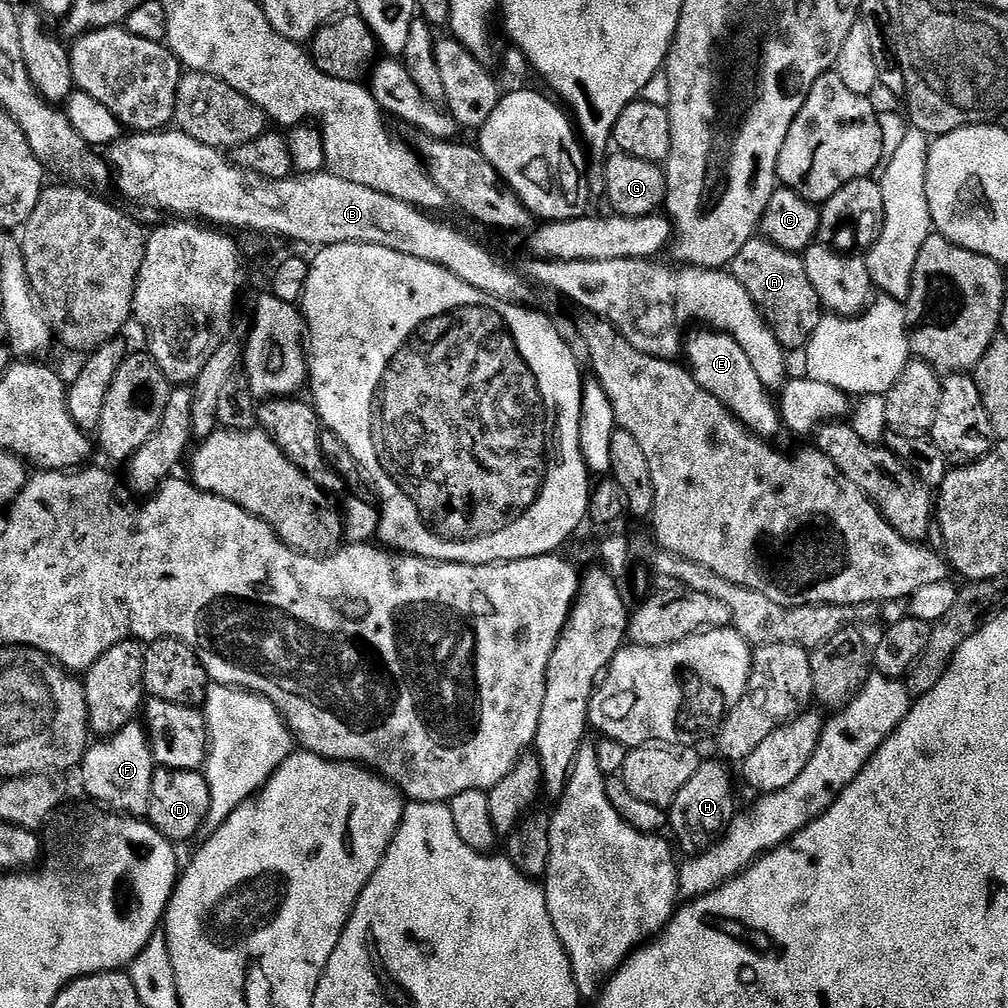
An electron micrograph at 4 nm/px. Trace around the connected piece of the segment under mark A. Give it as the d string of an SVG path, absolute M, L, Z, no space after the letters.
M754 238L750 242L746 242L746 246L742 246L742 250L738 250L738 254L732 259L730 271L738 278L738 282L742 282L742 286L746 286L750 298L760 309L764 319L768 321L768 325L776 331L778 342L788 350L803 349L814 334L814 330L818 330L818 322L822 315L820 299L806 274L803 259L797 253L782 250L768 240Z

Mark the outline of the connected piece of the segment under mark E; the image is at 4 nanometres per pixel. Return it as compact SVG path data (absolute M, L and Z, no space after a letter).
M700 326L697 332L687 333L686 336L686 356L688 352L687 367L692 373L692 377L700 383L702 390L706 390L710 394L714 394L714 398L718 398L718 402L722 402L724 407L742 423L747 426L756 436L765 438L773 438L779 432L782 432L782 421L780 419L780 409L777 401L770 397L769 389L762 386L762 378L758 378L757 371L754 370L753 363L750 362L749 355L746 350L738 344L729 332L717 332L707 326Z

